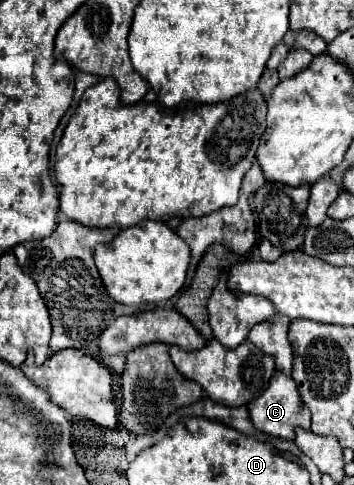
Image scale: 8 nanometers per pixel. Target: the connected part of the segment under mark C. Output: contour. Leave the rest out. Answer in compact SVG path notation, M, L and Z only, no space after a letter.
M276 372L274 378L270 380L268 390L260 398L254 398L254 402L248 404L248 414L250 414L252 424L260 432L276 436L276 438L284 438L284 440L294 440L296 426L302 427L306 431L309 431L311 427L311 413L300 400L294 380L282 372Z

